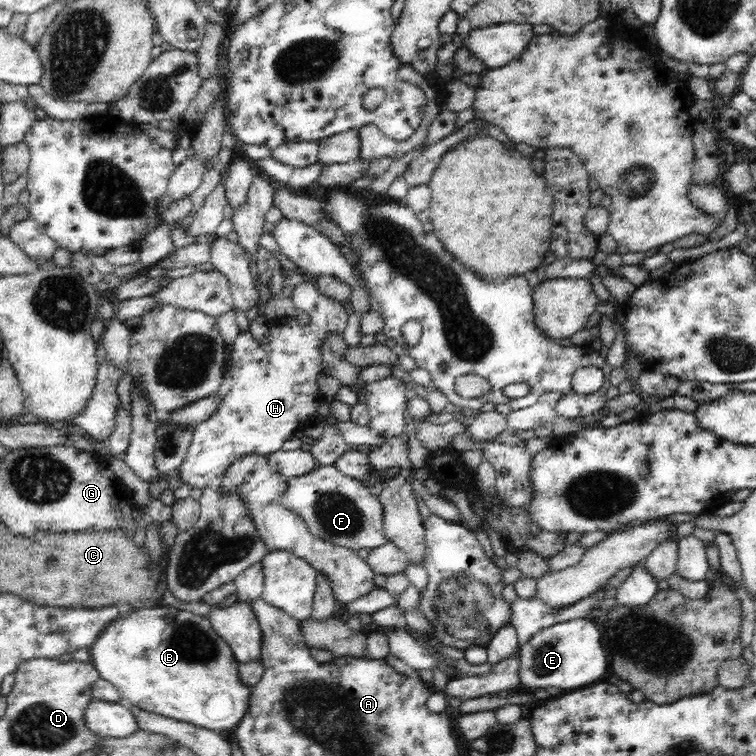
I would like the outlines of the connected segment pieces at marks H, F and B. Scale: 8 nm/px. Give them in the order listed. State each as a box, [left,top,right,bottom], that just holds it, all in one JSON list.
[[175,283,349,490],[283,465,388,551],[91,605,252,735]]

